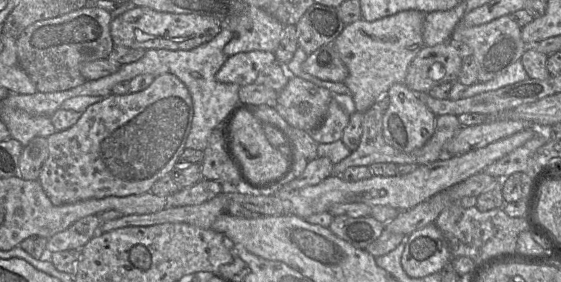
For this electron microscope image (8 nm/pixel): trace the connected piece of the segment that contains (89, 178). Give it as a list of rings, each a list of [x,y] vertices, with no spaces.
[[[166,73],[155,77],[152,84],[141,92],[111,94],[89,106],[71,128],[56,131],[47,138],[49,155],[42,166],[38,181],[56,206],[93,198],[148,193],[158,180],[170,175],[179,163],[179,157],[186,148],[192,119],[191,95],[185,84],[173,74]]]

